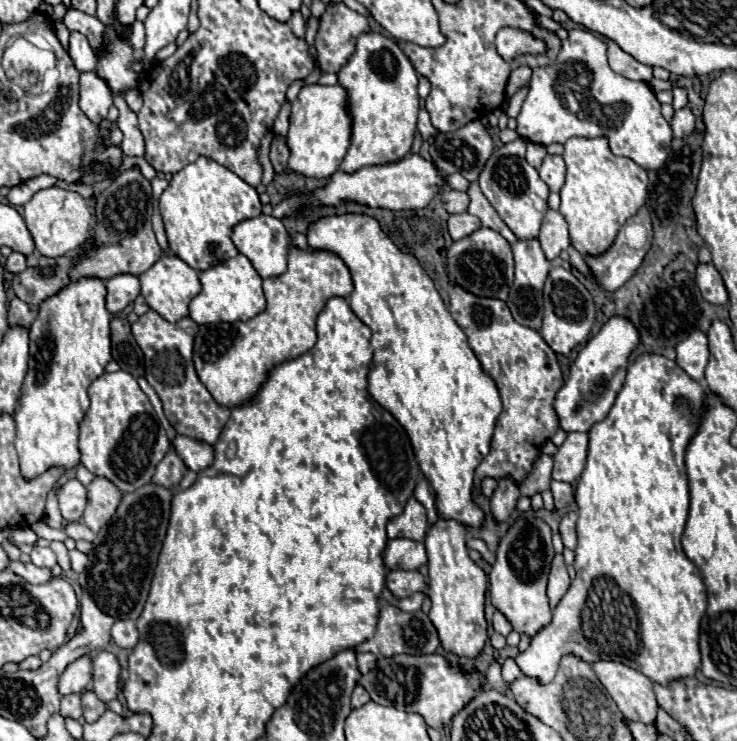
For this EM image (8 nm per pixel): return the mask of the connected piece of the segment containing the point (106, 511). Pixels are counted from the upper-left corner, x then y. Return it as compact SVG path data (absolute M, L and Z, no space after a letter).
M95 478L87 486L87 508L83 512L83 522L93 532L99 532L115 514L121 498L123 494L119 492L119 488L115 488L115 484L111 484L111 480Z

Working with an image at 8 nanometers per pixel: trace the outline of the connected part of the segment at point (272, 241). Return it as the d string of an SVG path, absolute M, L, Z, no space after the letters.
M257 216L243 220L233 228L235 248L249 258L261 278L273 278L287 270L289 234L275 216Z

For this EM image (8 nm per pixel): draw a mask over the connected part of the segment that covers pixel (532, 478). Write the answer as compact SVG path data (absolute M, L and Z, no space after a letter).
M539 454L539 458L533 464L533 470L529 472L529 476L519 484L519 490L523 496L533 496L535 492L543 492L549 488L551 482L551 456L547 454Z

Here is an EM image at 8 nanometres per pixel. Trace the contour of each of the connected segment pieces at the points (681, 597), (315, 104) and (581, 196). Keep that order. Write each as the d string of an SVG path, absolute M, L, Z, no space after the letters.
M641 354L629 364L625 384L611 412L589 430L587 466L575 488L575 502L579 506L577 578L553 610L551 624L531 638L525 652L515 656L525 676L539 680L539 684L549 684L563 654L577 654L589 664L601 656L607 660L613 658L659 684L693 676L699 668L699 624L707 608L707 596L699 570L681 548L681 534L689 512L685 448L697 432L703 404L703 388L673 360L659 354Z
M303 86L295 102L291 104L291 118L289 118L289 170L303 174L307 178L329 178L335 170L339 170L351 138L351 118L345 110L347 94L345 90L335 86Z
M571 138L565 142L565 152L563 160L567 164L567 176L565 184L561 188L561 214L569 224L569 236L571 244L581 252L581 254L601 254L605 252L611 242L615 240L619 228L637 214L637 210L643 206L647 198L647 172L637 166L633 160L619 158L609 150L607 138Z

